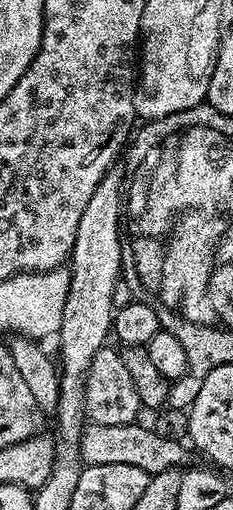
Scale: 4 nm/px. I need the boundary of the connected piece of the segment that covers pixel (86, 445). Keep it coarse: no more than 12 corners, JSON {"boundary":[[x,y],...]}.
{"boundary":[[88,423],[84,465],[148,474],[188,463],[184,445],[154,427]]}

